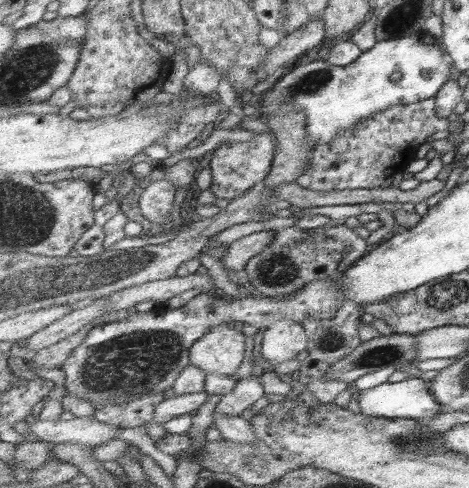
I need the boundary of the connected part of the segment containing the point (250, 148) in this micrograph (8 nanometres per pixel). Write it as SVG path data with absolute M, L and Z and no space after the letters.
M259 133L253 140L247 142L229 142L215 148L206 163L212 171L212 185L210 191L216 198L233 201L241 197L247 190L260 187L272 173L272 164L276 148L273 139L267 133Z

